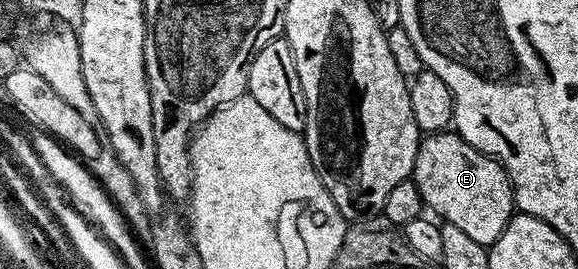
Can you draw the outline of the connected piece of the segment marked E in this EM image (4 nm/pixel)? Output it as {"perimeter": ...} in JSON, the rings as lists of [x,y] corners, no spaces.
{"perimeter":[[[455,131],[429,133],[421,140],[411,180],[416,182],[425,206],[433,209],[431,212],[441,222],[454,224],[487,247],[496,242],[514,216],[512,183],[507,171],[495,157],[480,153]]]}

